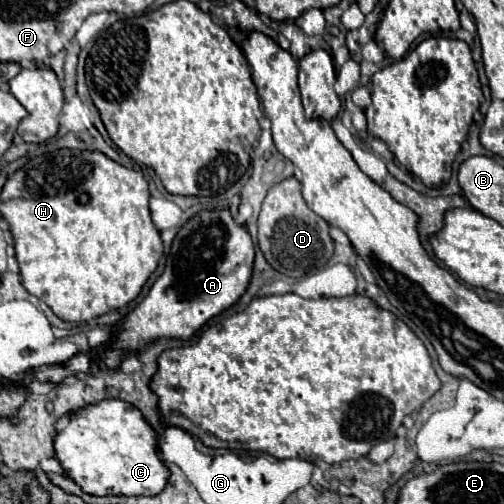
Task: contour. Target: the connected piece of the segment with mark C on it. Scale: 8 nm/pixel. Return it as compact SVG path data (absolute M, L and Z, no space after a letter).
M104 399L72 413L70 419L58 427L54 449L64 471L90 495L158 495L168 485L170 469L158 455L156 429L146 423L140 409L120 399Z

